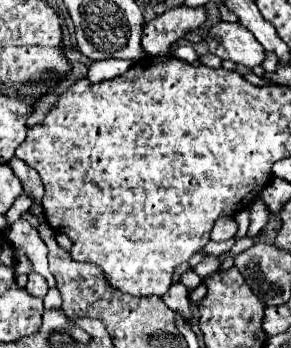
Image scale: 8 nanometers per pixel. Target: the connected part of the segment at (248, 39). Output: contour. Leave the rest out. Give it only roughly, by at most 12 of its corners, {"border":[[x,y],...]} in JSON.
{"border":[[241,24],[209,30],[211,54],[247,68],[261,66],[265,50]]}

